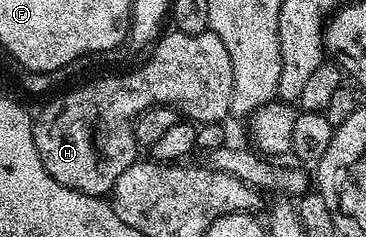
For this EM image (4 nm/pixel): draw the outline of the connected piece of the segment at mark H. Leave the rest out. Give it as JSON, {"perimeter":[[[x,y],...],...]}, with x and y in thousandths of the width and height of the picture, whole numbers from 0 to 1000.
{"perimeter":[[[574,131],[464,135],[421,177],[413,245],[383,291],[216,359],[175,409],[145,414],[107,494],[101,477],[90,511],[96,616],[123,722],[156,772],[254,831],[301,819],[331,722],[374,675],[369,502],[415,443],[470,447],[533,519],[617,515],[637,418],[637,266],[615,181]]]}

